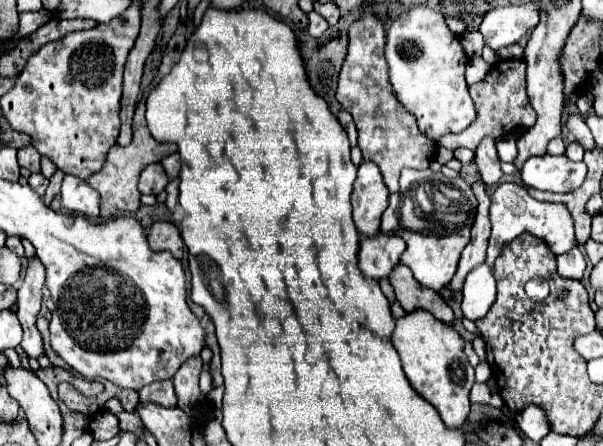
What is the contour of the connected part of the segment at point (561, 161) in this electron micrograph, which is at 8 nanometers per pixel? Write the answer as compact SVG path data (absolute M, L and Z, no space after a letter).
M565 155L531 157L521 169L521 179L525 187L551 193L571 193L571 189L577 189L583 183L585 175L585 163L573 163Z

